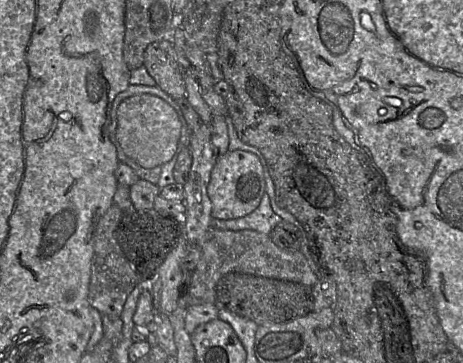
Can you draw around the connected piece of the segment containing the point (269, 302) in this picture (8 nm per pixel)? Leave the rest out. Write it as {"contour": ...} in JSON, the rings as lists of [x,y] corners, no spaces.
{"contour":[[[231,272],[216,284],[216,305],[257,324],[276,324],[302,317],[314,310],[312,287],[279,279]]]}

